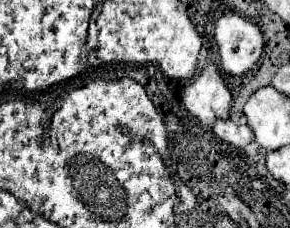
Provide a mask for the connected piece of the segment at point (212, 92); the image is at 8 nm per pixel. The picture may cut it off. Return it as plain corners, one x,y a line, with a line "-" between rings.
213,63
183,87
181,101
205,127
213,127
217,119
227,119
231,111
231,91

